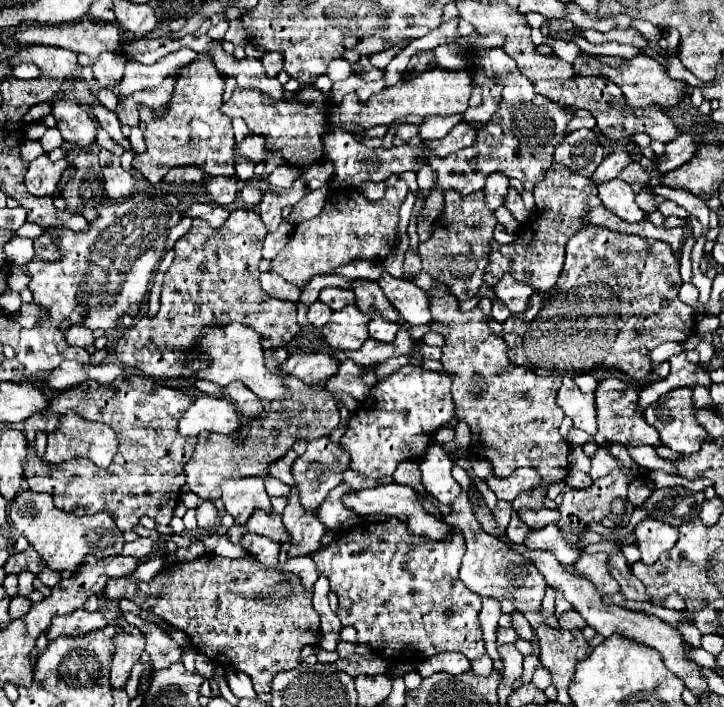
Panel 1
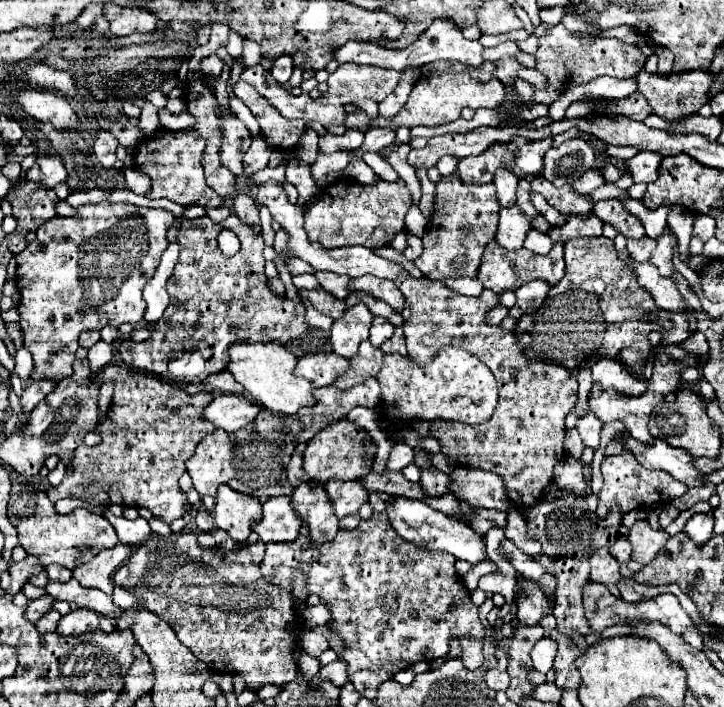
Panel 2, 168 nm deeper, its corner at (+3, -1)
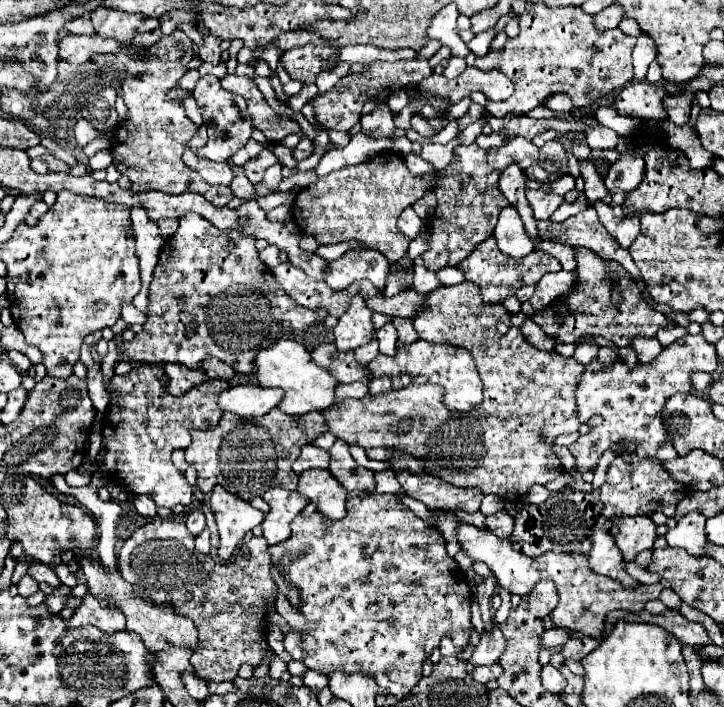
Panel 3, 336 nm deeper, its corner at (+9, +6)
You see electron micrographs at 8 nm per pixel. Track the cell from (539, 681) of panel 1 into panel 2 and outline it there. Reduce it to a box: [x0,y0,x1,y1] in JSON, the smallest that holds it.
[532,637,556,673]

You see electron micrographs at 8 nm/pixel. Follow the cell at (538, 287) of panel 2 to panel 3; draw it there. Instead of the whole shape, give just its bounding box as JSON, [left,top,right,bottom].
[530,272,576,310]

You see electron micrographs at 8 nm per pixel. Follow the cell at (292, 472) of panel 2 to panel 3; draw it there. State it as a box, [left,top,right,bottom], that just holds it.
[292,444,330,474]

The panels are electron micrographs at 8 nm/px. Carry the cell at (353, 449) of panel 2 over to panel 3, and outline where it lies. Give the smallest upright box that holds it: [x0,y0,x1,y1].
[322,282,584,502]

